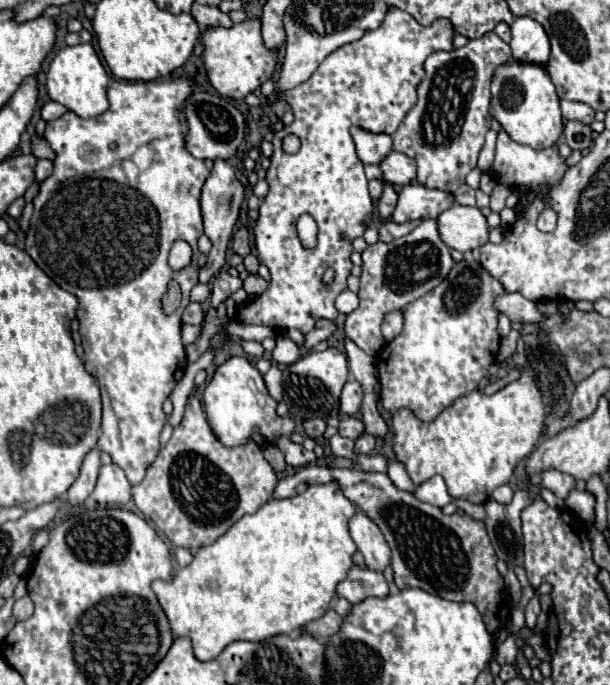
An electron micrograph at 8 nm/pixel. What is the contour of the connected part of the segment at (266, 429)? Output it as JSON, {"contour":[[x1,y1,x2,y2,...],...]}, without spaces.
{"contour":[[230,357,216,369,212,381,204,389,202,401,214,435,226,447,238,447,248,443,254,431,258,431,266,441,274,441,282,435,290,437,296,429,296,421,292,417,280,417,276,413,276,401,268,395,260,371,244,357]]}

